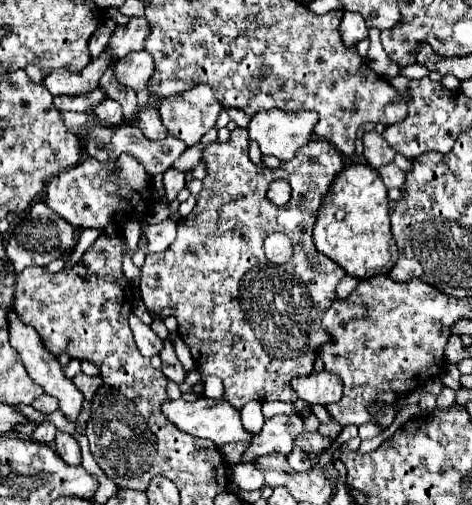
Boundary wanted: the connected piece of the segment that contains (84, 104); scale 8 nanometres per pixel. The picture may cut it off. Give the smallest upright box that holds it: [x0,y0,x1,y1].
[53,88,105,112]

